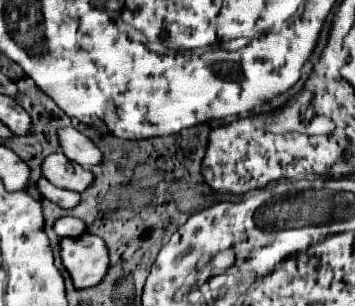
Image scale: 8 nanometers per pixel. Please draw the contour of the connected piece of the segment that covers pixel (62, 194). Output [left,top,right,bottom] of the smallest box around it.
[37,177,79,207]

